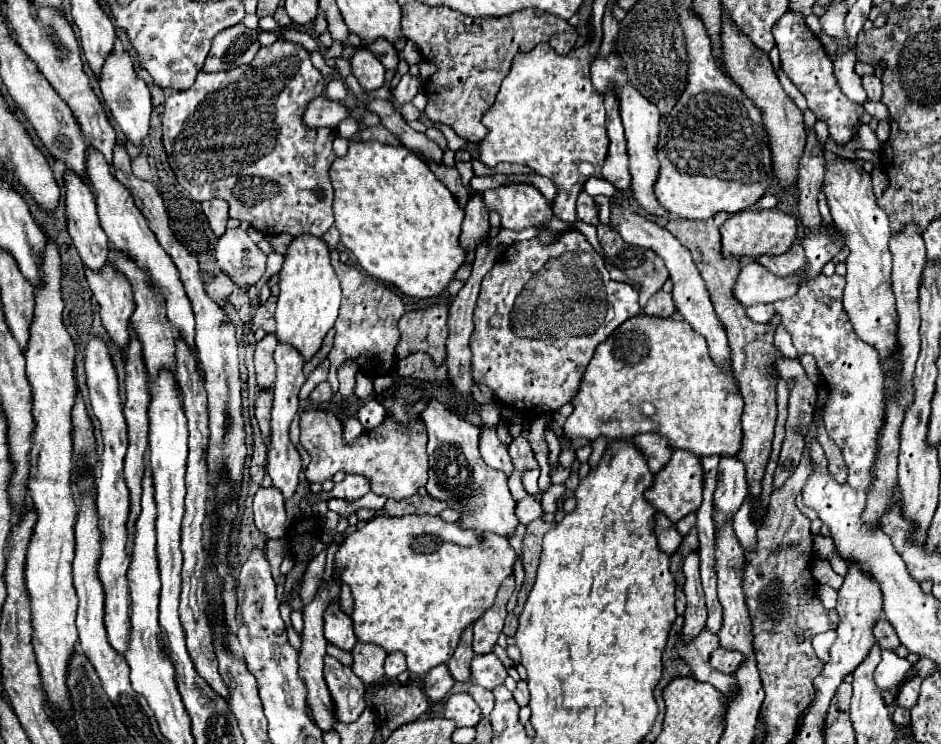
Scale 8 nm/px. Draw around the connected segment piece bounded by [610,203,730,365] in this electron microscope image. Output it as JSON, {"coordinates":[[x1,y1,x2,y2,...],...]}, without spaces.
{"coordinates":[[610,203,610,227,614,227,626,243,652,249,652,251,656,251,656,253,666,261,666,267,668,267,668,271,670,271,670,279,672,279,672,283,674,283,672,297,674,297,674,301,676,301,678,311,682,313,684,321,688,321,688,323,692,325,692,329,694,329,696,333,700,333,700,335,708,341,710,357,714,359,714,363,726,365,726,363,730,361,728,337,726,337,726,331,724,331,720,319,718,319,716,313,714,313,714,307,712,307,712,301,710,301,710,293,708,293,706,283,704,283,702,275,698,273,692,257,690,257,690,251,684,249,682,243,678,243,678,241,674,239,674,235,670,235,666,229,658,227,656,223,644,219,642,215,634,213,634,211,628,211,626,207,622,207,622,205,618,205,618,203]]}

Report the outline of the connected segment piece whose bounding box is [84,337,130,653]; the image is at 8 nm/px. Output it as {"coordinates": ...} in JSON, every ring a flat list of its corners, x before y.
{"coordinates":[[90,337,84,351,84,367,86,367,86,383,90,391,90,405,94,415,100,421,100,431,104,439,104,453,100,459,100,477,96,479,98,485,98,515,100,515,100,531,102,531,102,557,98,565,100,581,104,585,106,593,106,629,108,629,108,641,118,653,126,653,128,649,128,637,130,637,130,591,128,591,128,579,126,571,130,565,130,553,128,553,128,531,126,521,130,515,130,493,124,483,122,467,124,467,124,455,128,447,128,425,122,415,122,403,118,397,118,375,110,357,110,351,106,343,100,337]]}

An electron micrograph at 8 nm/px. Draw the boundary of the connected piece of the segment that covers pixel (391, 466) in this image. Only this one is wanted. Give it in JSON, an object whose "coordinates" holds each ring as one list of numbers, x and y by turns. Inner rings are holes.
{"coordinates":[[402,385,400,391,386,393,382,407,386,411,384,421,372,431,362,431,350,445,342,441,342,421,330,409,308,409,300,413,300,443,310,455,306,467,306,479,310,483,324,483,332,479,338,471,358,473,370,479,372,491,390,499,412,497,428,481,428,455,426,455,426,431,424,421,410,413,410,405,418,403,422,391,412,385],[412,393,416,393,412,397]]}

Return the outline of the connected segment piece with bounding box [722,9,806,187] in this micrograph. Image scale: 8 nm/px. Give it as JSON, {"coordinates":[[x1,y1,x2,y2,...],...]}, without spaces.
{"coordinates":[[722,9,722,55,730,77,742,87,742,91,754,101,754,105,762,109,764,127,770,135,774,173,782,181,782,185,788,187,798,179,798,163,806,143,806,127,804,127,802,111,784,93,774,73,774,67,770,63,770,57,764,51,752,47,752,41,746,35,740,35,740,31,736,31,736,25,732,25,732,19,728,19,728,11,724,9]]}

